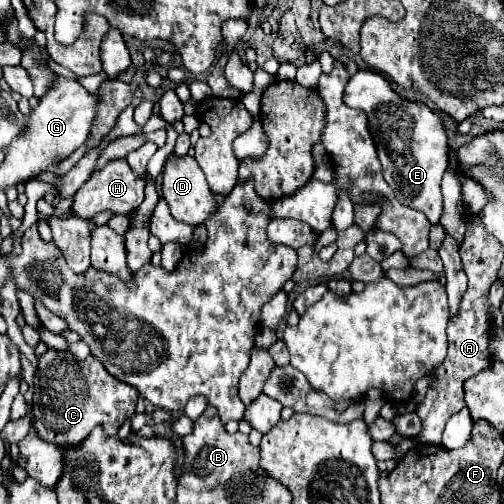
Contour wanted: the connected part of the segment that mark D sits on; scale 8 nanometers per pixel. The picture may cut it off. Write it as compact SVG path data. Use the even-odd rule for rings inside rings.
M172 154L168 158L168 162L162 170L162 198L168 202L172 216L190 226L202 224L212 212L212 192L208 188L204 172L196 164L196 160L190 156L178 158Z

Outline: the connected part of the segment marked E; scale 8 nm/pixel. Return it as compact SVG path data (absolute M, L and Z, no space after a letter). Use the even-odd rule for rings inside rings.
M358 70L350 78L344 90L344 104L350 108L360 108L368 114L384 180L394 190L396 200L424 212L430 224L438 224L442 216L440 182L448 170L448 140L438 114L424 104L402 100L390 88L390 82L372 70Z

